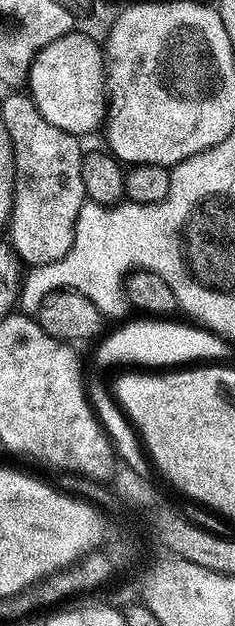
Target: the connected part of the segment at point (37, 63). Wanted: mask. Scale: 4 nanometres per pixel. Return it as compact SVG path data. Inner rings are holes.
M73 31L47 45L32 61L26 82L33 103L42 111L46 123L62 127L62 131L85 135L105 124L106 106L110 97L106 92L106 58L99 40Z

